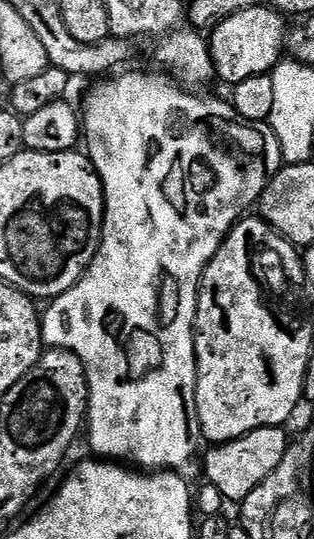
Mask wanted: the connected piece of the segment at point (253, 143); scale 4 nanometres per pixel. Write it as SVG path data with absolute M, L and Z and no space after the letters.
M120 74L109 77L107 80L100 80L95 83L96 86L88 94L88 99L84 102L84 110L82 106L82 138L88 147L86 153L92 159L94 168L98 172L98 176L102 180L102 188L104 189L104 231L100 237L100 247L94 256L94 260L88 266L88 271L78 280L78 284L74 284L74 288L70 288L66 292L62 292L58 297L51 299L47 303L48 311L43 311L40 320L40 331L44 337L45 347L55 348L57 350L68 350L72 354L78 356L78 360L82 360L84 365L84 375L88 381L88 413L86 415L86 426L88 430L88 442L92 445L92 450L97 459L100 460L119 460L124 464L131 464L133 467L139 468L144 472L176 472L184 466L192 458L192 453L196 450L196 438L198 442L198 434L194 429L196 426L196 297L200 291L200 278L204 275L204 269L210 264L210 260L218 252L218 248L224 243L224 238L231 232L232 227L249 213L248 210L259 203L262 192L266 188L266 184L279 171L284 162L284 154L280 150L278 144L278 136L274 136L271 125L268 124L253 124L244 121L238 116L238 112L233 108L231 101L220 98L199 98L199 93L189 92L187 89L181 88L171 77L160 74Z

